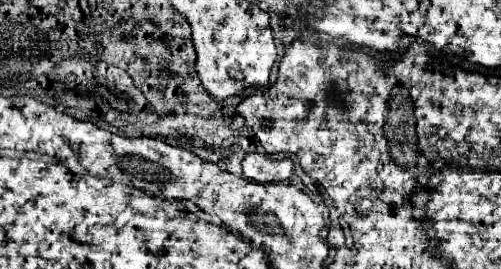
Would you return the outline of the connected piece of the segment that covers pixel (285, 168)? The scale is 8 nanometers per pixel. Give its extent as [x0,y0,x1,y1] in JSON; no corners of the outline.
[244,153,292,183]

